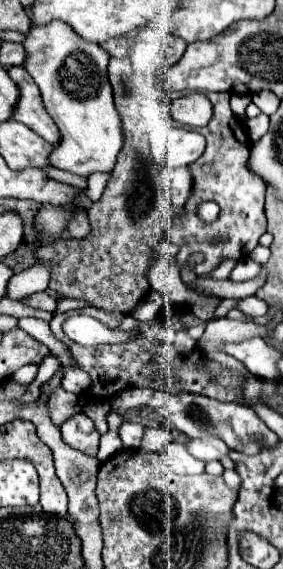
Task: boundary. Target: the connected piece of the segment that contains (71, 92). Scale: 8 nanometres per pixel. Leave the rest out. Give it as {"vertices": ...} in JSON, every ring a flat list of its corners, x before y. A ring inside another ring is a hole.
{"vertices":[[52,21,46,27,30,27,24,47,28,53,24,67,40,87,44,107,60,131,60,143,54,145,52,155,48,155,50,165,82,177,88,177,96,171,112,171,116,163,116,155,124,143,124,133,120,127,120,115,112,99,112,87,106,71,110,55,104,49,100,49,96,43,88,43,78,35,74,35,62,21]]}

